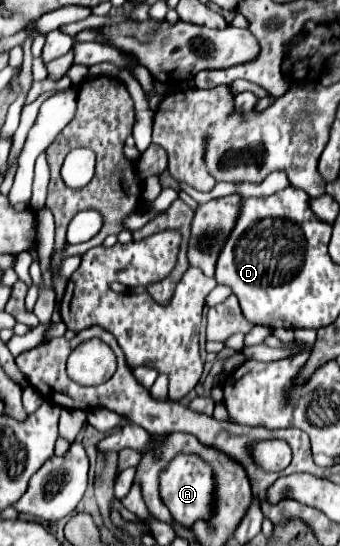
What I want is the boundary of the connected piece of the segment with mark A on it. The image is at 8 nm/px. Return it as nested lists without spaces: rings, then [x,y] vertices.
[[[179,453],[159,473],[159,497],[171,517],[183,527],[193,527],[197,521],[211,521],[215,513],[215,475],[209,463],[197,455]]]

